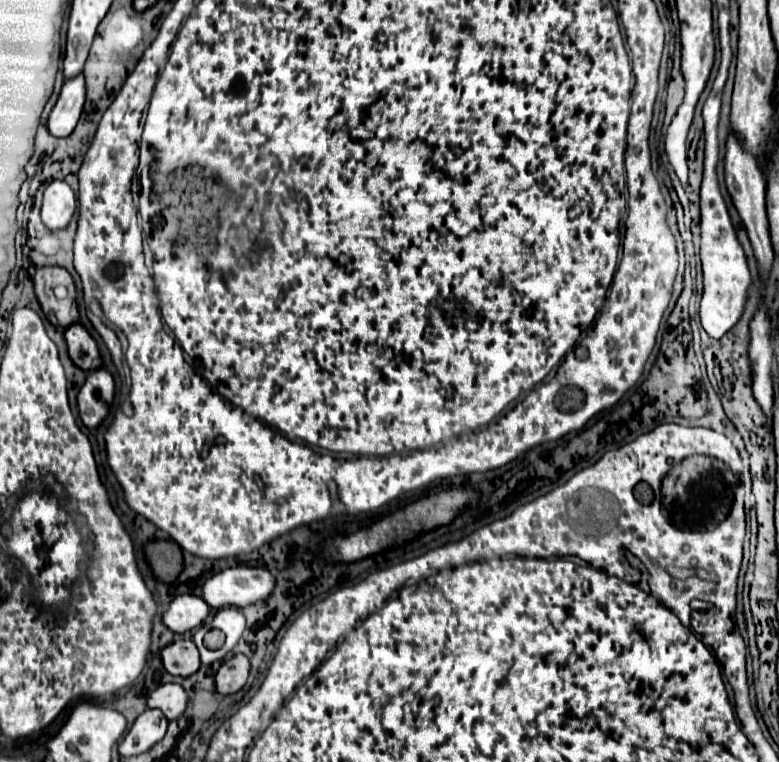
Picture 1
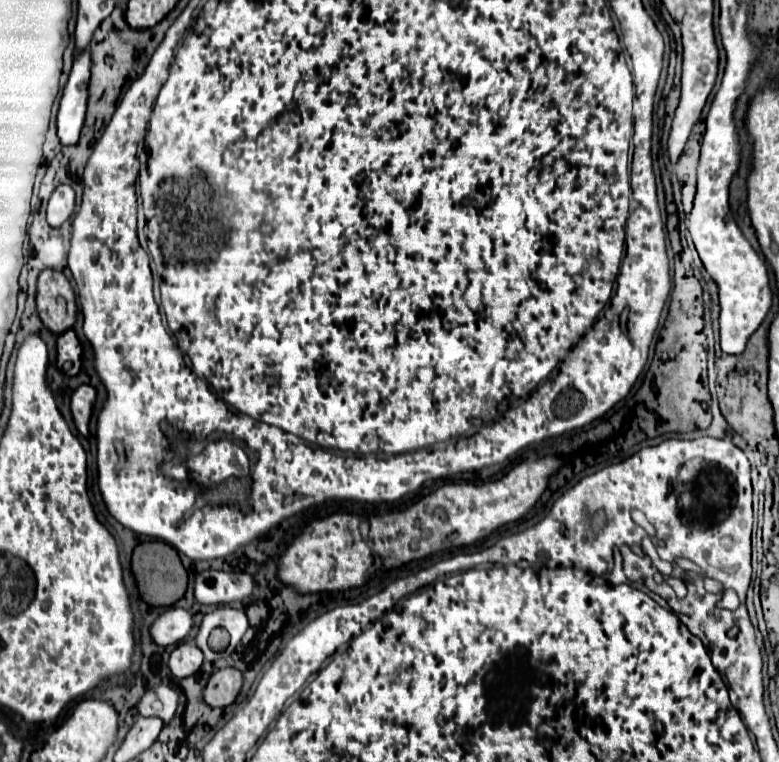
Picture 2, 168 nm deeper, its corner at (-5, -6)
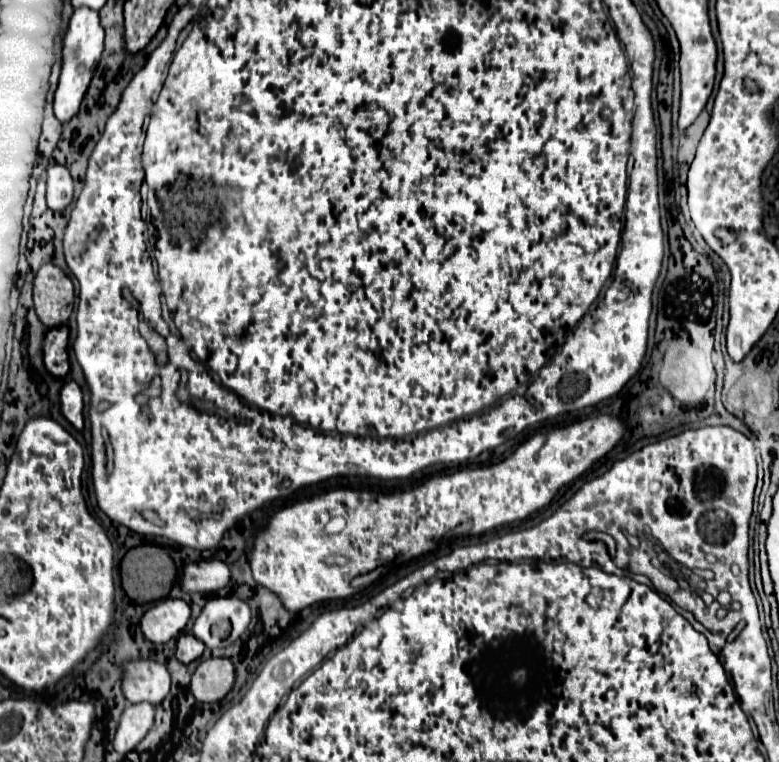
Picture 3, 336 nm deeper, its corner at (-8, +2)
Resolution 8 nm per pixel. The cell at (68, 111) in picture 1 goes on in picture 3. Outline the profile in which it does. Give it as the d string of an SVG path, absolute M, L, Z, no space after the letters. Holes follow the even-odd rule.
M75 10L67 34L63 38L63 70L59 76L59 86L55 90L55 116L59 122L69 122L73 116L77 116L79 106L83 102L83 96L87 92L87 86L95 74L95 68L99 64L101 52L103 52L103 30L99 24L99 14L93 10Z

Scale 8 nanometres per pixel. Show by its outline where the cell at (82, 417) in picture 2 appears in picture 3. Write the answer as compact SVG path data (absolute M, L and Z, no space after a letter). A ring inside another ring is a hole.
M69 380L61 390L61 412L77 428L83 428L83 390L75 380Z

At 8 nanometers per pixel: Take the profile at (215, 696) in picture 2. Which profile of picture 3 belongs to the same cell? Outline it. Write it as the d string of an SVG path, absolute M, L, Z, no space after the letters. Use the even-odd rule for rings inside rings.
M209 658L203 660L193 678L191 694L199 702L217 702L229 694L235 682L235 666L229 658Z

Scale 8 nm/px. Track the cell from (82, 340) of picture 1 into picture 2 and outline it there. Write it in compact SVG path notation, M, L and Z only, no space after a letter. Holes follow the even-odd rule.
M66 330L58 336L58 356L56 366L66 376L76 376L82 366L82 346L74 334L74 330Z

